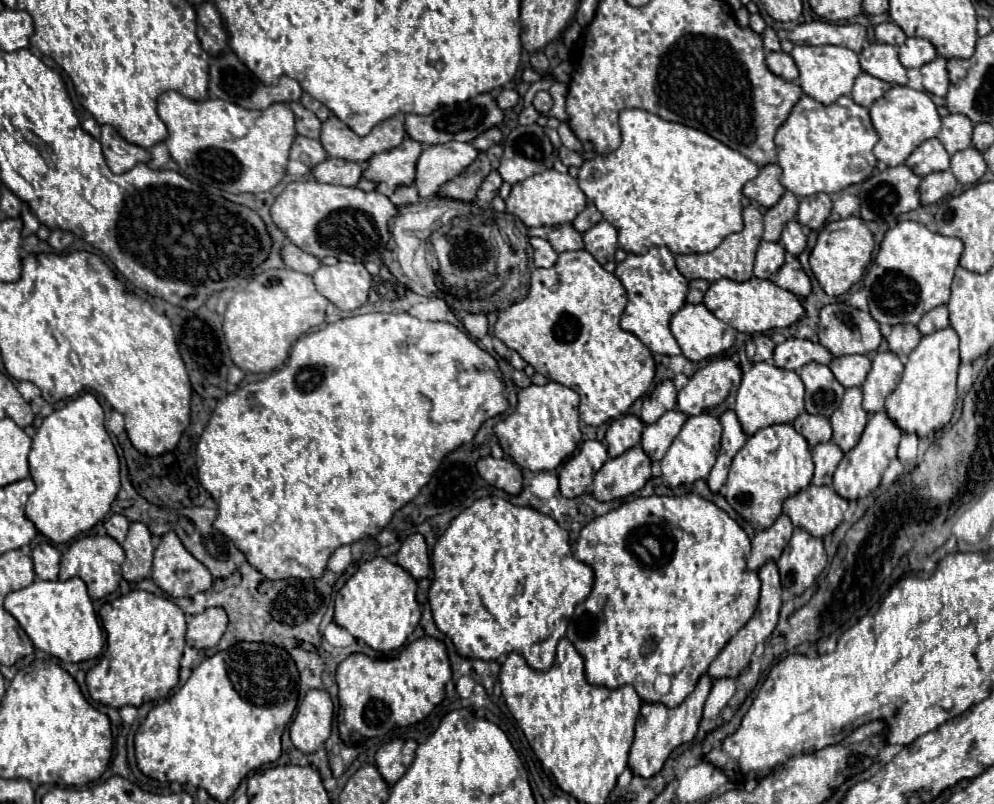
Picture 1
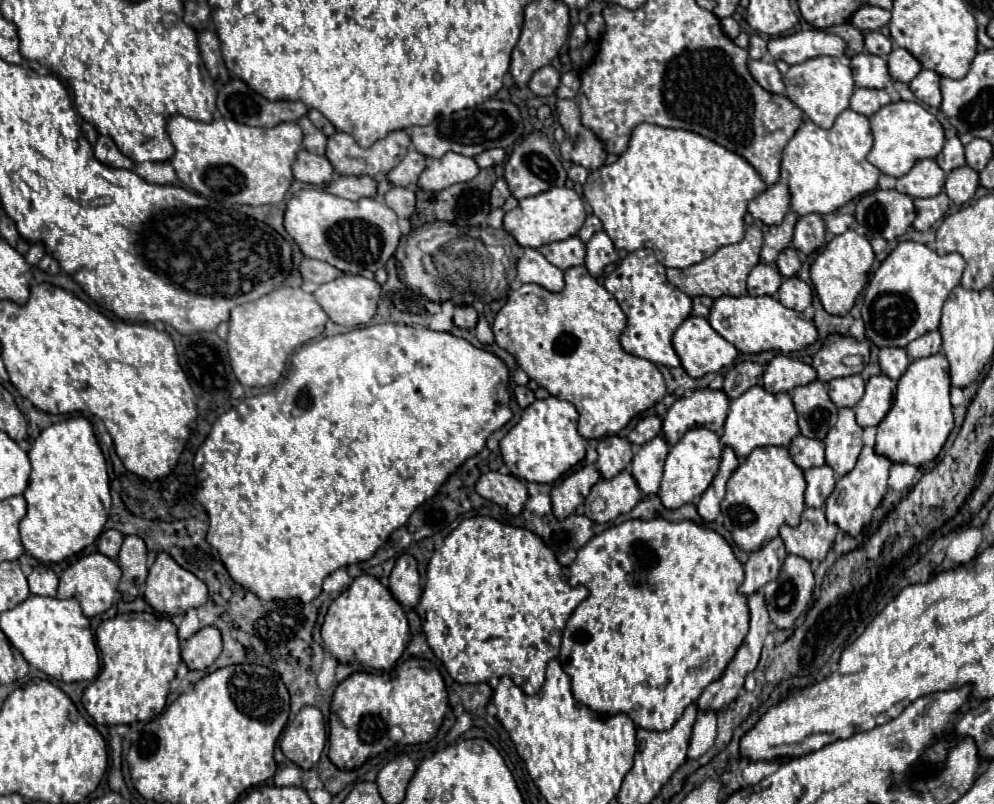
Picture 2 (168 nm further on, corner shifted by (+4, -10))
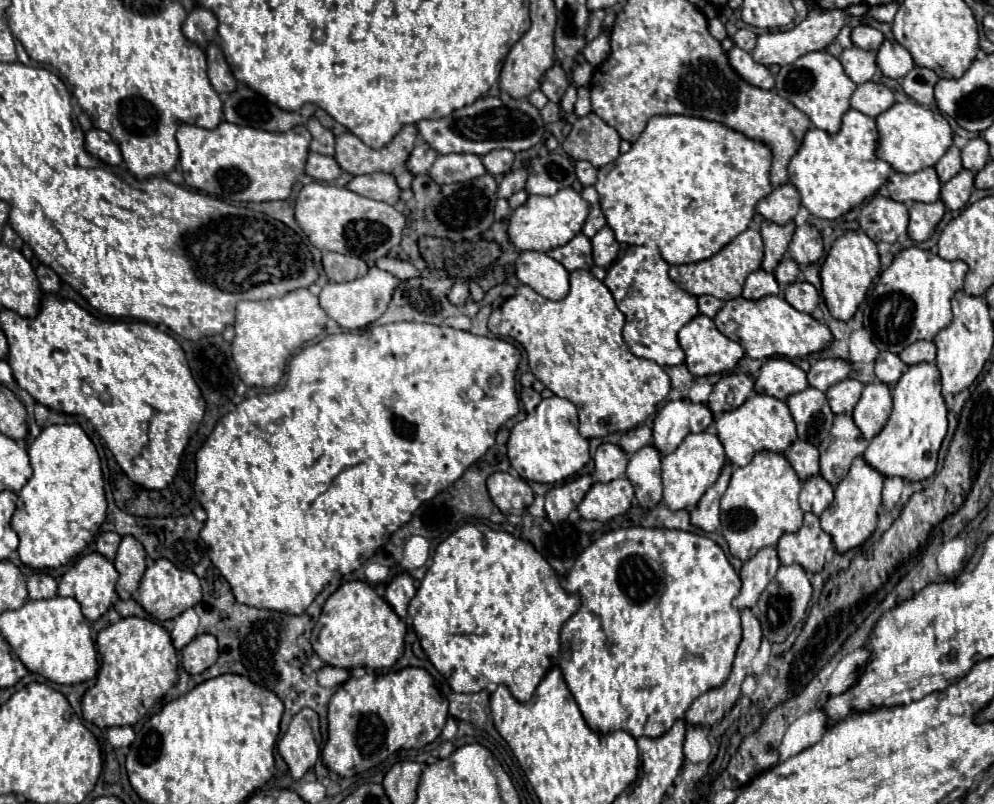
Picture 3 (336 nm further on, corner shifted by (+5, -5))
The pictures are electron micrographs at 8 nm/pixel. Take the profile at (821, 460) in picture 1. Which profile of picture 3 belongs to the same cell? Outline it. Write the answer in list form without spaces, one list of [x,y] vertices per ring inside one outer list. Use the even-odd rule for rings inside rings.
[[[816,474],[802,482],[800,508],[804,512],[814,512],[816,516],[820,516],[830,506],[832,498],[834,498],[834,486],[822,474]]]

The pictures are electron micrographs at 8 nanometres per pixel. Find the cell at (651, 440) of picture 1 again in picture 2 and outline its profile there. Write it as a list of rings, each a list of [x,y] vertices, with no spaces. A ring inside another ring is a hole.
[[[657,435],[649,443],[641,445],[637,455],[633,457],[631,475],[645,495],[655,495],[659,491],[663,463],[665,463],[667,453],[669,453],[667,441],[661,435]]]

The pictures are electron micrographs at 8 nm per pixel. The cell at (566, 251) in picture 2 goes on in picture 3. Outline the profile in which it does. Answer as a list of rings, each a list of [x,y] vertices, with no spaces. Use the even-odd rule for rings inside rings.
[[[576,234],[568,244],[552,248],[550,258],[556,258],[568,272],[572,270],[590,270],[592,268],[592,246],[584,234]]]

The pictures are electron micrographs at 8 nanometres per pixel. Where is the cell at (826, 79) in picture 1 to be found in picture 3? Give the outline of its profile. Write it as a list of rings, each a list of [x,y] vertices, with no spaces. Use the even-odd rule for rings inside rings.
[[[820,50],[804,54],[796,62],[782,66],[776,76],[774,90],[782,98],[788,98],[798,110],[802,110],[816,128],[834,134],[840,130],[842,114],[850,108],[850,96],[856,90],[856,84],[848,78],[836,56],[826,50]]]

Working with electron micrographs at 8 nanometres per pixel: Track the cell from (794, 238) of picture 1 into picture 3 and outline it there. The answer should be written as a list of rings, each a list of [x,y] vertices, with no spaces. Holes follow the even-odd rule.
[[[790,254],[784,256],[784,260],[778,264],[778,268],[774,270],[774,276],[780,284],[792,284],[800,274],[800,266],[792,260]]]

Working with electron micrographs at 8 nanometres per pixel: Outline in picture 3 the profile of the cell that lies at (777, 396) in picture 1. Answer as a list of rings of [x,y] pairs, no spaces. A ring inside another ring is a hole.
[[[754,394],[740,408],[720,414],[716,418],[716,428],[726,456],[734,466],[746,466],[758,450],[772,450],[782,454],[798,438],[794,418],[786,402],[766,394]]]

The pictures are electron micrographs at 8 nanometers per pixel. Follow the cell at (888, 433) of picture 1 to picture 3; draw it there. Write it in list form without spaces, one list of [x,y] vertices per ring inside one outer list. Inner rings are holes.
[[[862,456],[854,458],[848,476],[834,490],[834,502],[820,514],[822,528],[832,536],[832,542],[838,552],[846,552],[854,546],[860,546],[874,532],[878,508],[882,504],[882,486],[884,476],[876,474],[876,470],[872,470],[872,466],[868,466]]]

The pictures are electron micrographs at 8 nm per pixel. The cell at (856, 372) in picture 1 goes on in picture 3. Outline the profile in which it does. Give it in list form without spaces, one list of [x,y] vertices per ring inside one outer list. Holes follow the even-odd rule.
[[[846,378],[846,380],[830,386],[826,396],[828,396],[832,412],[834,414],[852,414],[856,402],[860,400],[862,388],[864,388],[862,382],[852,380],[852,378]]]

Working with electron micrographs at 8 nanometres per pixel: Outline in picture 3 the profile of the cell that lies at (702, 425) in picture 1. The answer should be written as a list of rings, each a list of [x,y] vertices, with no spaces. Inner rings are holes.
[[[710,432],[688,434],[674,452],[662,458],[664,504],[670,510],[682,510],[682,508],[694,506],[702,498],[702,494],[716,482],[724,462],[726,462],[724,446],[716,434],[710,434]]]

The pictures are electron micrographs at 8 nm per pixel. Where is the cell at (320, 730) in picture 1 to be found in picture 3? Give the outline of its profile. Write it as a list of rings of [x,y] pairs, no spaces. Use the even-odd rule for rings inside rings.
[[[312,708],[300,710],[286,734],[278,742],[278,752],[286,760],[294,780],[300,780],[306,770],[310,770],[320,754],[320,722],[318,714]]]

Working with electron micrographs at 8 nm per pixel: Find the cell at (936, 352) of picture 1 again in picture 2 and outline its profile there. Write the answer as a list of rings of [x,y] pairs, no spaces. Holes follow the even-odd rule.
[[[937,353],[925,359],[915,359],[897,383],[891,411],[877,425],[875,453],[887,457],[891,463],[909,463],[913,467],[935,461],[953,429],[949,389],[949,361],[945,355]]]

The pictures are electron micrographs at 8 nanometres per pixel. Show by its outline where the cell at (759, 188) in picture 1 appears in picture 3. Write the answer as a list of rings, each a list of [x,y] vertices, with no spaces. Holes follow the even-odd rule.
[[[786,182],[776,186],[766,198],[762,198],[756,206],[756,212],[770,222],[786,224],[794,220],[798,208],[800,208],[800,194],[790,182]]]

